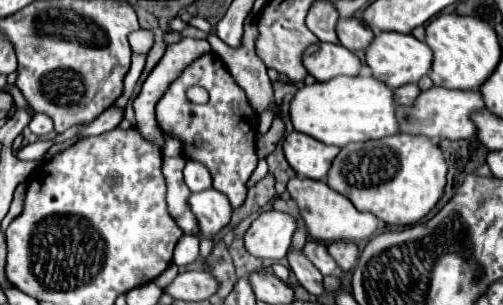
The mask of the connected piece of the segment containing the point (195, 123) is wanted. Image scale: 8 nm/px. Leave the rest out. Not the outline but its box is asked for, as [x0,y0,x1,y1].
[155,52,258,208]

